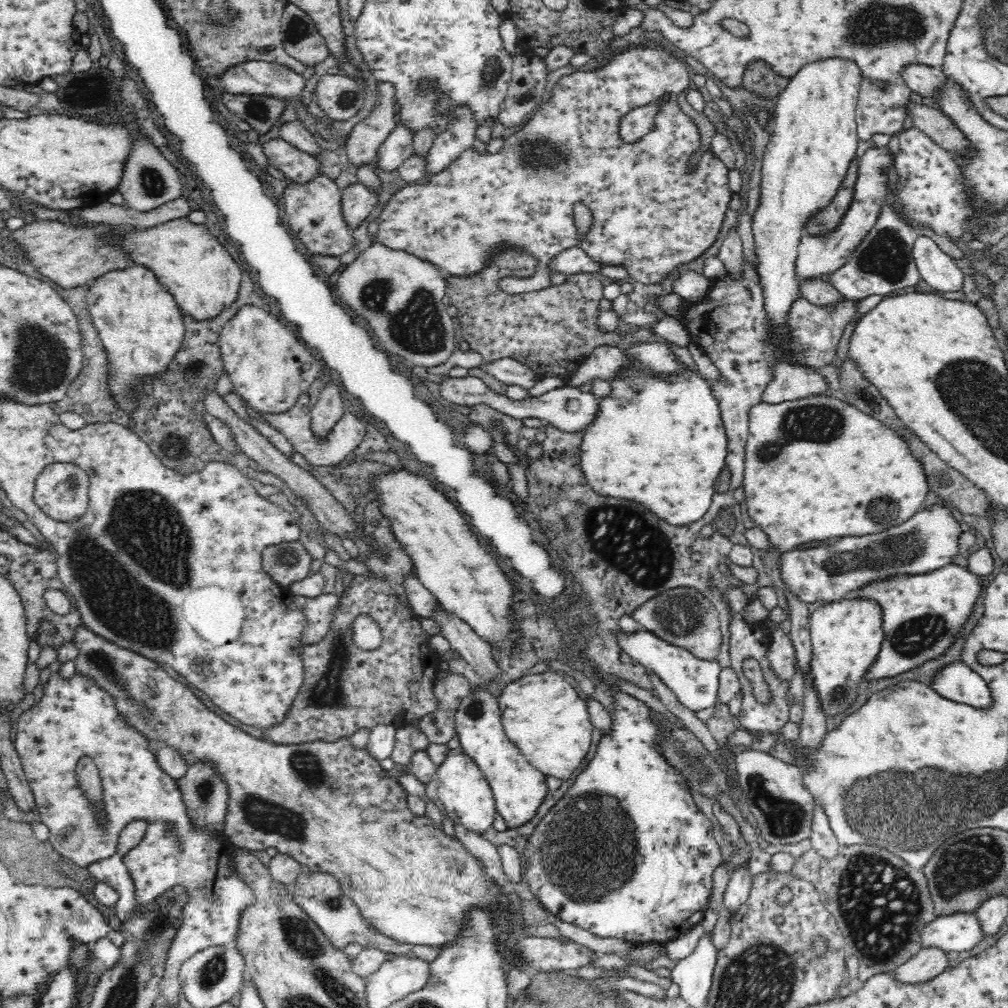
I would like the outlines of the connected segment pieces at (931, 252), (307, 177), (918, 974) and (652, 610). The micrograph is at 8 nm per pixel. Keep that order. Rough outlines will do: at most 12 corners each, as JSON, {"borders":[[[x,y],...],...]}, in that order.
{"borders":[[[928,235],[912,253],[929,290],[962,290],[964,274]],[[281,138],[263,145],[268,164],[294,182],[320,174],[316,157]],[[924,947],[890,973],[915,983],[938,976],[948,967],[944,949]],[[666,590],[633,617],[644,631],[717,660],[723,638],[712,601]]]}

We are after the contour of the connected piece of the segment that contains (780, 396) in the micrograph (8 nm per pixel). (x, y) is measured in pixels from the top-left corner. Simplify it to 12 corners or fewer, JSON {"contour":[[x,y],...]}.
{"contour":[[780,360],[761,402],[778,405],[825,395],[829,383],[812,368]]}

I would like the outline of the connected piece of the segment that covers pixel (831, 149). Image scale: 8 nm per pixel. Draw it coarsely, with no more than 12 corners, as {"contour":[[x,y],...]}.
{"contour":[[834,55],[778,94],[751,220],[768,322],[801,296],[803,224],[860,154],[864,75]]}

